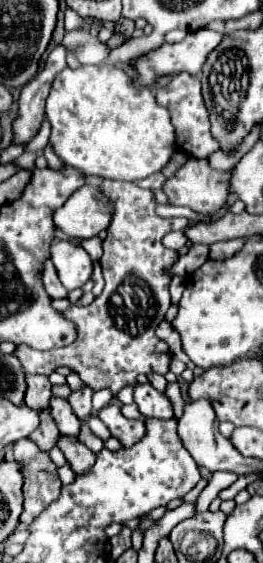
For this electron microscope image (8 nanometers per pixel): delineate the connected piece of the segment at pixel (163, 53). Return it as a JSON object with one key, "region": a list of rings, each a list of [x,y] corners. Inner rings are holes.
{"region":[[[202,28],[188,34],[182,42],[162,44],[136,60],[134,66],[138,70],[138,78],[134,78],[134,82],[148,88],[158,76],[180,74],[182,70],[200,74],[204,58],[220,44],[220,38],[222,34]]]}

